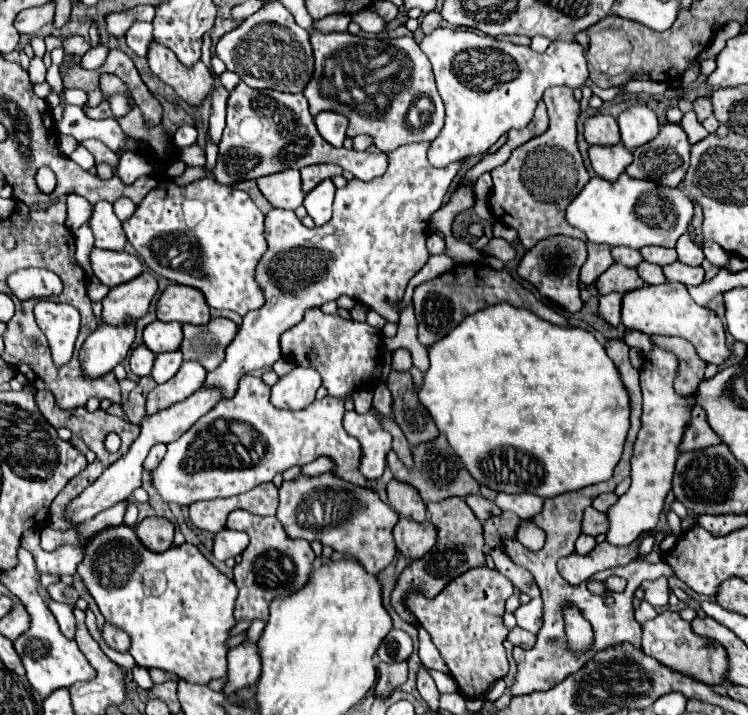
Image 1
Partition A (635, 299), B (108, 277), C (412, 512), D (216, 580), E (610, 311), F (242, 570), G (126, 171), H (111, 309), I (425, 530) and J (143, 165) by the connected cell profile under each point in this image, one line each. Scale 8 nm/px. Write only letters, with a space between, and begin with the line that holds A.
A
B
C
D
E
F
G J
H
I

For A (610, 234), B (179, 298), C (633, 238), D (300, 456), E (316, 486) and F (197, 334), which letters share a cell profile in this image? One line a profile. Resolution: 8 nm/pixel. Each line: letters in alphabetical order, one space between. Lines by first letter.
A C
B
D
E
F

